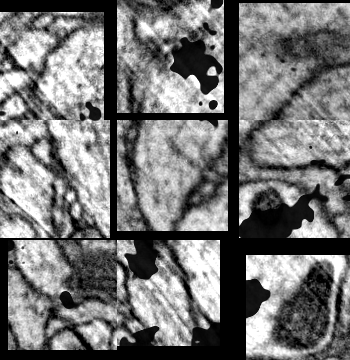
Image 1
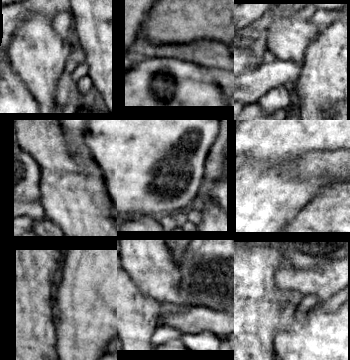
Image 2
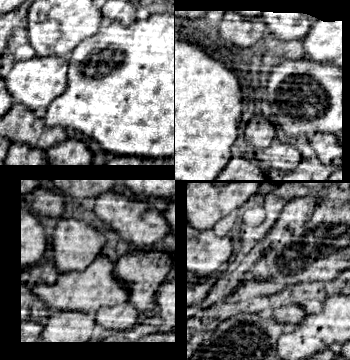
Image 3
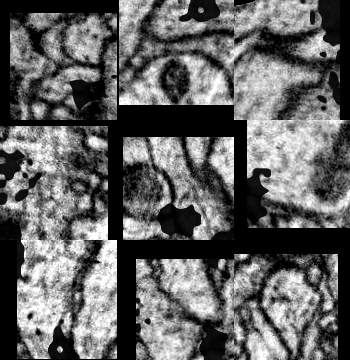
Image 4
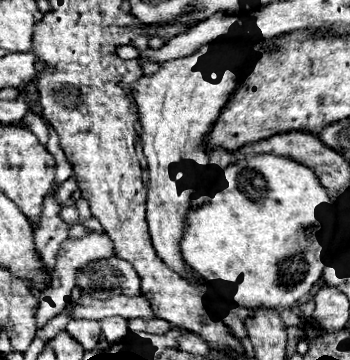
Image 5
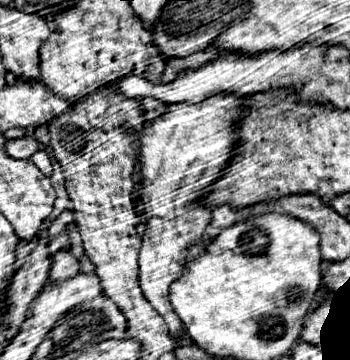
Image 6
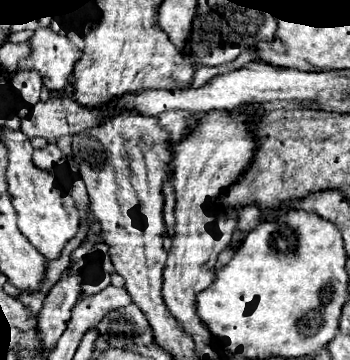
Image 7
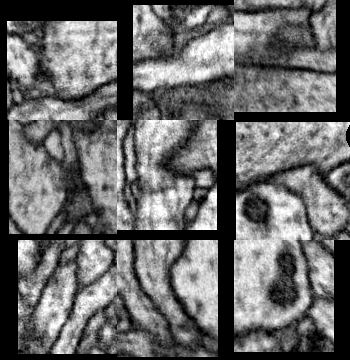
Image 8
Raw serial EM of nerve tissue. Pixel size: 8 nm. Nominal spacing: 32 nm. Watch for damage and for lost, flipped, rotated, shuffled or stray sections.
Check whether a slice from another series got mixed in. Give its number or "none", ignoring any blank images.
3

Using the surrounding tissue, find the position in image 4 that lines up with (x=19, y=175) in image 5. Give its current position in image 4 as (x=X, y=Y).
(x=285, y=304)

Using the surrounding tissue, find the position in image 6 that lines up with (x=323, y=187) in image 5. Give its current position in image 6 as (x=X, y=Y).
(x=318, y=253)

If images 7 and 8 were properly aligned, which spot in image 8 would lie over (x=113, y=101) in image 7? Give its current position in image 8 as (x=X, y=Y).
(x=100, y=92)

